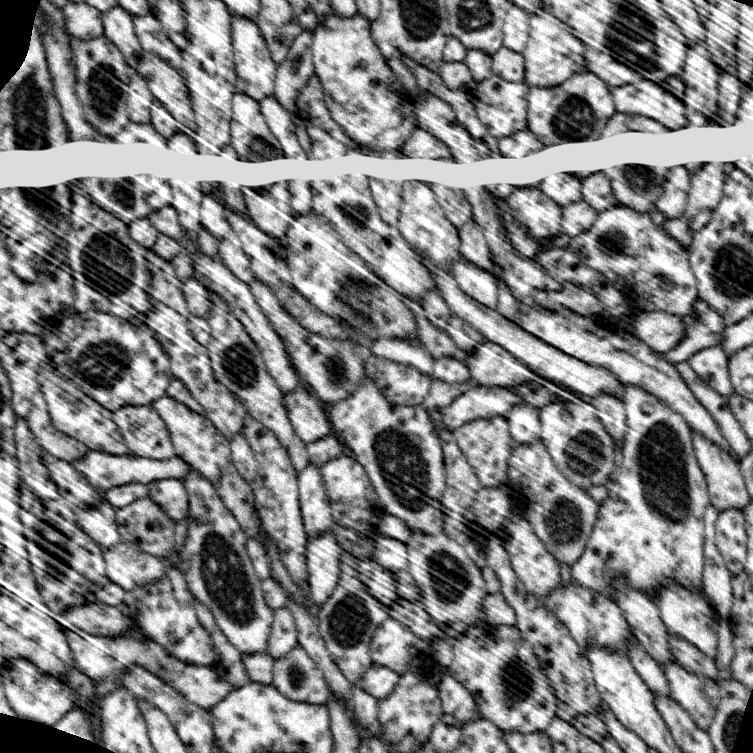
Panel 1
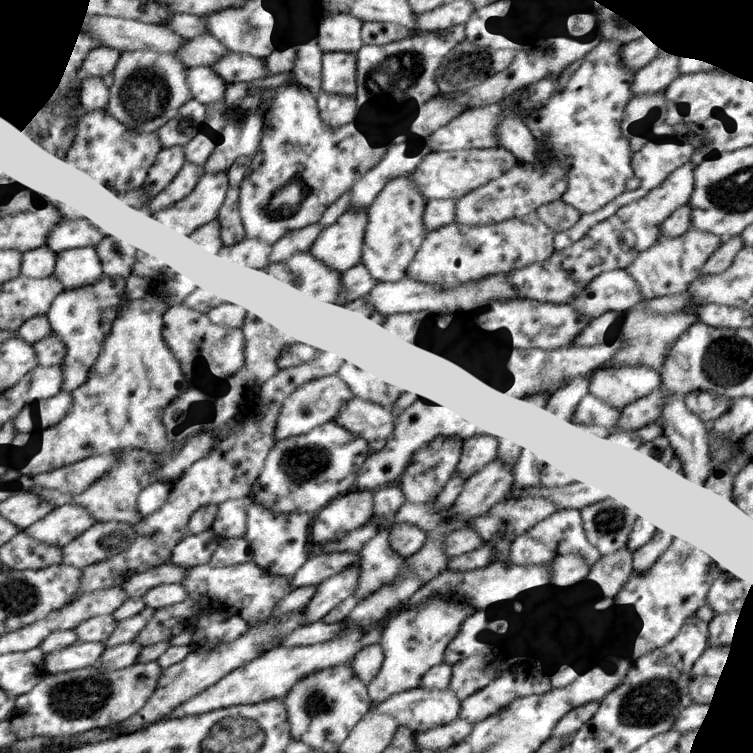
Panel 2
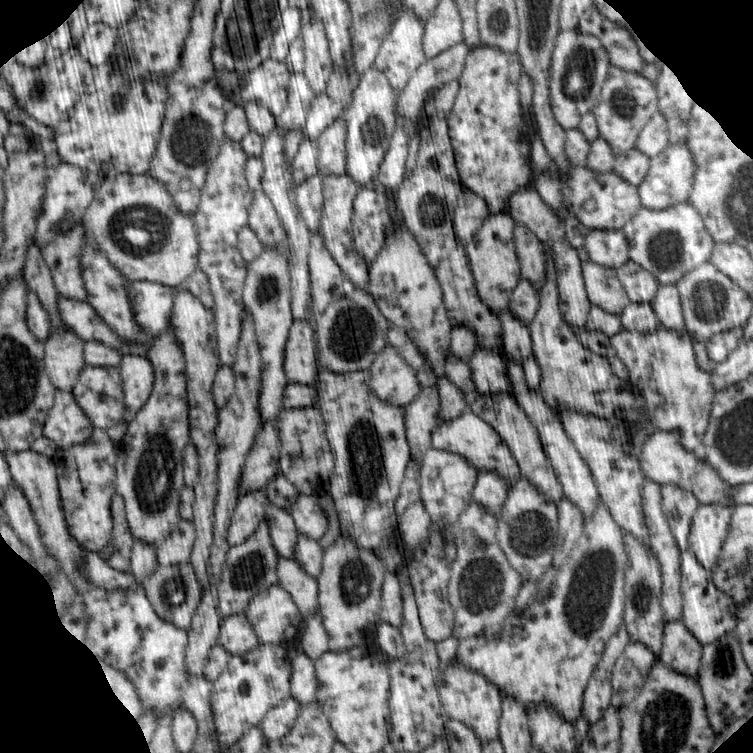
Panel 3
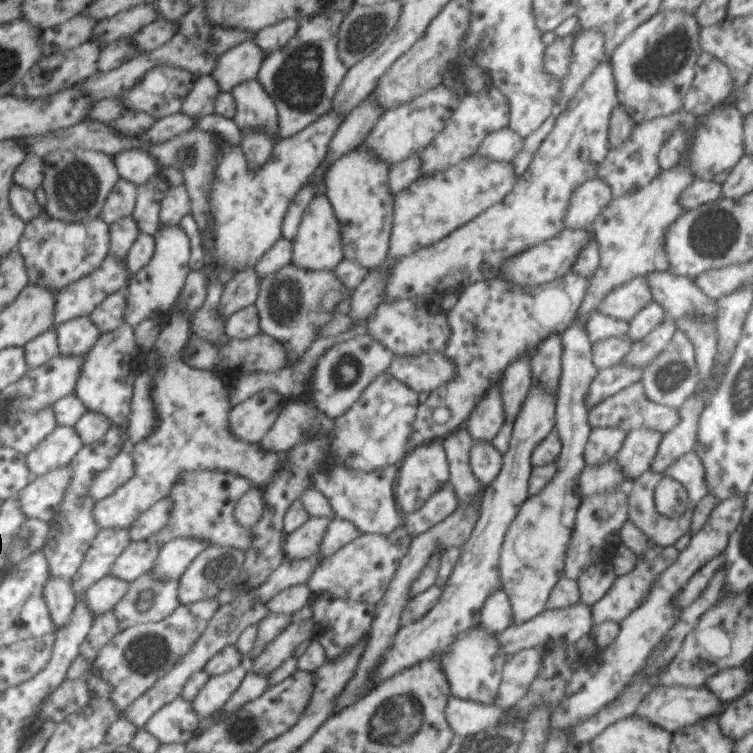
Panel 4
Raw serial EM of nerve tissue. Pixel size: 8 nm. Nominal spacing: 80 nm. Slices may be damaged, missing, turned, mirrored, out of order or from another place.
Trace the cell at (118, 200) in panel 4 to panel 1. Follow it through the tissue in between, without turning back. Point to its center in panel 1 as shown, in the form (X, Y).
(595, 191)

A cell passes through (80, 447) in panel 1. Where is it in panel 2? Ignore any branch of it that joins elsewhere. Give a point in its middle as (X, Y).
(369, 738)

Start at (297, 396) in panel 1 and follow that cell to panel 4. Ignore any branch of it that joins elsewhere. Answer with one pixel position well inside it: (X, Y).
(423, 473)

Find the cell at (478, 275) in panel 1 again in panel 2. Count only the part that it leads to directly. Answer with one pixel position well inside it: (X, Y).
(292, 243)

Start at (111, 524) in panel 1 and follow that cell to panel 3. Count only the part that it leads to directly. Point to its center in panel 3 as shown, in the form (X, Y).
(63, 359)

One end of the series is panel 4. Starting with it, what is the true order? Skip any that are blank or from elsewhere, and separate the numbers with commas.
4, 2, 3, 1

